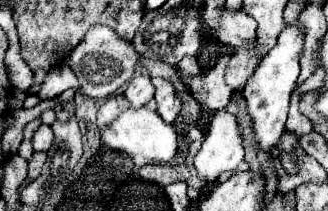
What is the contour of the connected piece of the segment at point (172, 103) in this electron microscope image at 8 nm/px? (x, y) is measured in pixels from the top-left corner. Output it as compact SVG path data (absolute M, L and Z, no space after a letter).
M161 77L151 79L155 85L155 101L157 101L157 113L163 117L165 123L173 123L175 117L181 111L181 101L173 89L173 85Z

